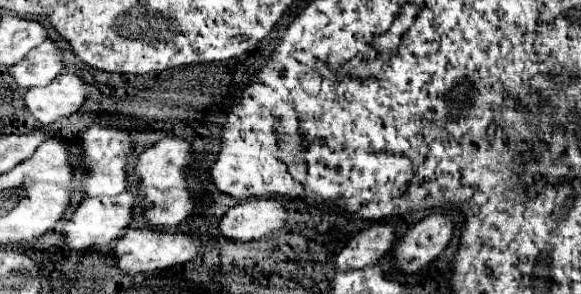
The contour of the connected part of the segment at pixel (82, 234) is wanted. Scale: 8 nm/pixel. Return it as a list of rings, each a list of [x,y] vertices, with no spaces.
[[[124,191],[116,197],[86,197],[80,203],[80,207],[74,211],[70,221],[62,227],[62,233],[64,233],[68,247],[74,251],[102,249],[102,247],[108,247],[112,241],[118,241],[132,221],[134,207],[136,207],[138,199],[140,199],[140,195],[136,195],[132,191]]]

